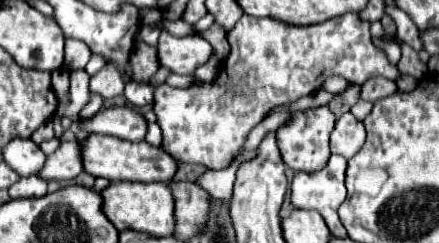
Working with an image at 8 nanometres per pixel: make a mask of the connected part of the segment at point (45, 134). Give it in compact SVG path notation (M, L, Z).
M46 122L46 124L42 124L36 132L34 132L31 136L31 139L39 145L43 141L50 140L54 138L54 130L52 130L52 122Z

